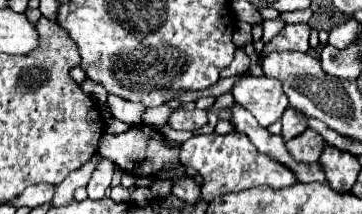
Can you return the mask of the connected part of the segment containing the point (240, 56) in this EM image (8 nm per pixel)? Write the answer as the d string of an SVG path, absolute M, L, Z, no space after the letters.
M243 47L237 48L234 53L234 59L228 67L220 73L220 79L231 77L237 74L245 73L250 66L250 59L243 50Z

